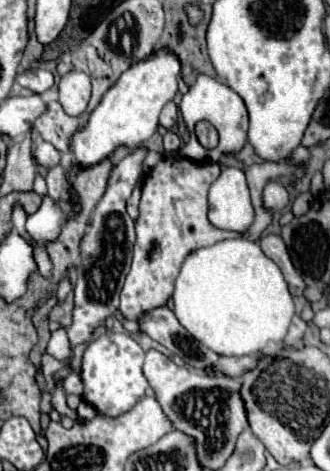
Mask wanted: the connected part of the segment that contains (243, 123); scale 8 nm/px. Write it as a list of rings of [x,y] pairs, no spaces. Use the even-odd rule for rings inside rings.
[[[197,75],[195,83],[189,87],[189,91],[183,95],[181,99],[181,115],[183,115],[183,121],[187,125],[187,131],[189,131],[189,143],[183,145],[183,149],[179,151],[183,157],[195,161],[195,163],[205,163],[205,161],[219,161],[219,157],[223,153],[237,153],[243,143],[247,141],[247,109],[245,109],[245,103],[243,99],[225,83],[209,77],[209,75]],[[197,121],[209,121],[215,125],[215,129],[219,131],[219,145],[215,149],[205,149],[201,147],[201,143],[197,141],[195,137],[195,123]]]

